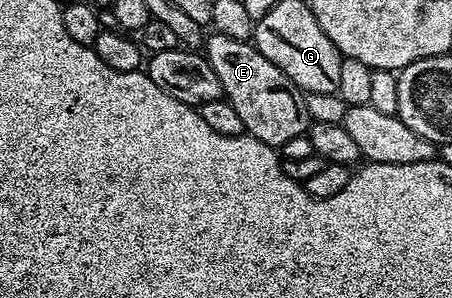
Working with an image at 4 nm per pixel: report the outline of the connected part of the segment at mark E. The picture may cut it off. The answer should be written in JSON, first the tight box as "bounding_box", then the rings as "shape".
{"bounding_box":[205,33,312,148],"shape":[[[212,33],[205,42],[205,56],[213,72],[217,72],[217,80],[221,80],[223,97],[237,108],[244,131],[262,145],[283,148],[286,142],[293,141],[312,125],[299,95],[299,86],[293,84],[293,80],[289,80],[289,76],[285,76],[285,72],[281,72],[281,68],[277,68],[277,64],[273,64],[273,60],[266,58],[251,42]]]}

